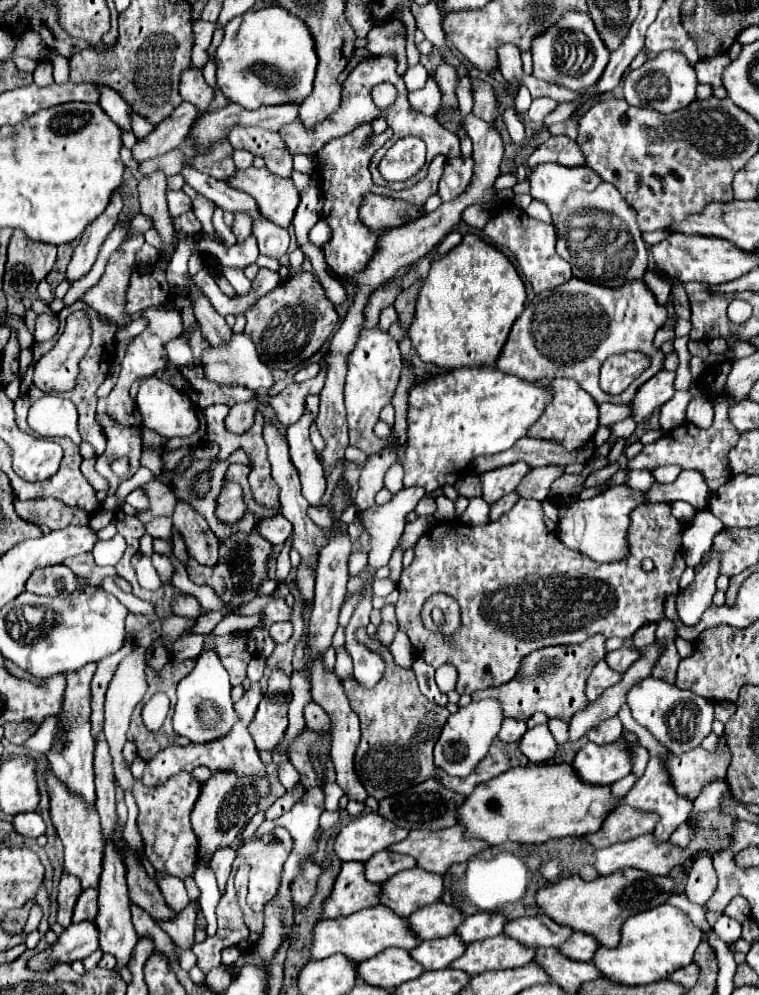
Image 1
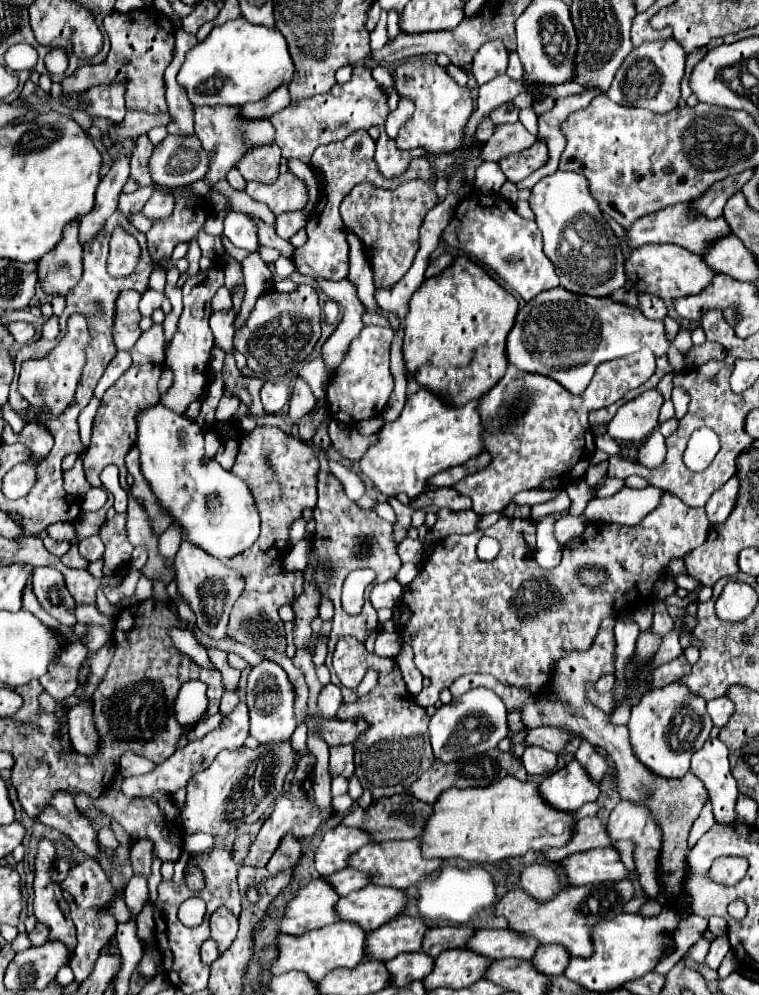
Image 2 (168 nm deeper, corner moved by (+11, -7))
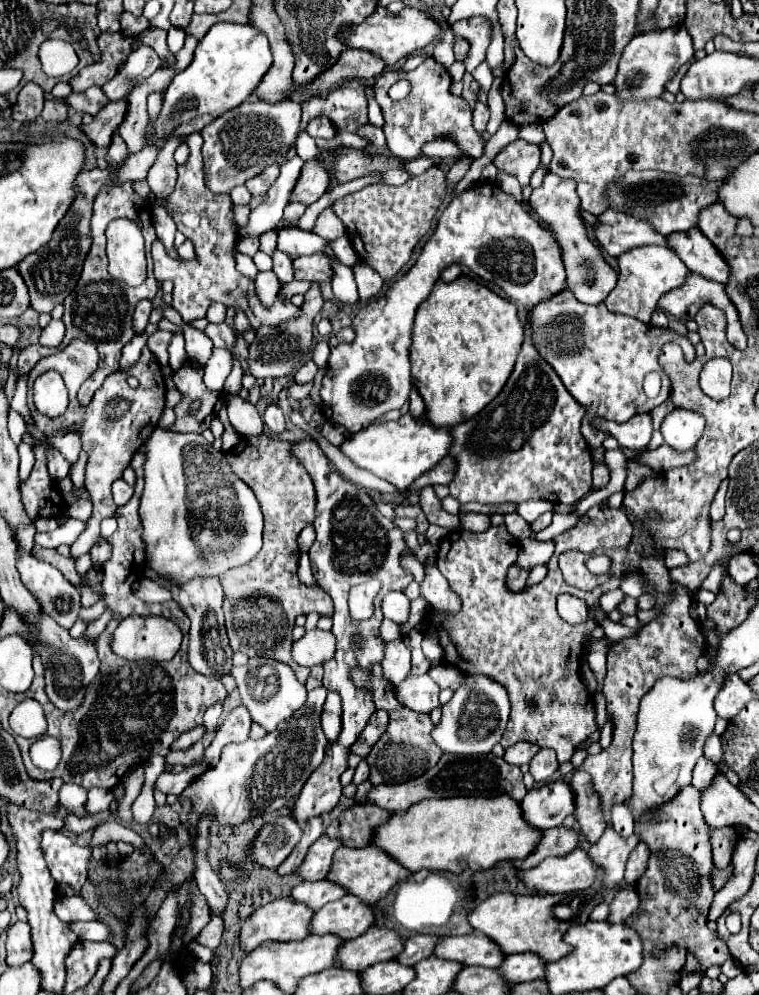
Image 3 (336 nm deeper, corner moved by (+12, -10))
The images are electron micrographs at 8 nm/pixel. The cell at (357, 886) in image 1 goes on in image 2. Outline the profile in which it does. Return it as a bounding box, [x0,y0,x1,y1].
[281,878,339,934]

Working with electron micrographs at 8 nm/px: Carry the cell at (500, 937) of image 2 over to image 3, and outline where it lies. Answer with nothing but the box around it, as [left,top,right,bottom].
[434,935,504,967]

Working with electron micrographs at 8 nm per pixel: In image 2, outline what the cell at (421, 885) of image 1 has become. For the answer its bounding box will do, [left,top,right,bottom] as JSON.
[337,884,409,932]

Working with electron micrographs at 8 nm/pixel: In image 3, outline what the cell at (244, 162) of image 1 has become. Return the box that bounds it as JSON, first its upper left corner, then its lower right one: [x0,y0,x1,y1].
[230,185,252,205]

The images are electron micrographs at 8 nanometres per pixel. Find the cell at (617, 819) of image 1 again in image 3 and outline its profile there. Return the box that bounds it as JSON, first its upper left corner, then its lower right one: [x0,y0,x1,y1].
[514,827,580,871]

